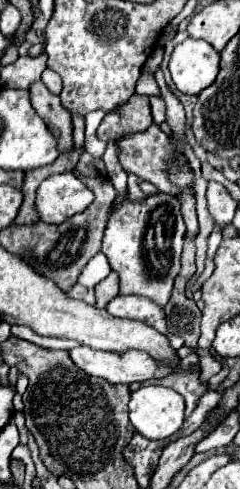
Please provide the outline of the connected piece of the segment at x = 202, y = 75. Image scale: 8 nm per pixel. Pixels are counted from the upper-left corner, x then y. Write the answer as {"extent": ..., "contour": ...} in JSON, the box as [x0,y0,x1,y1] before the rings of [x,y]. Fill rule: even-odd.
{"extent":[170,37,220,95],"contour":[[[188,37],[170,57],[170,73],[178,91],[198,95],[210,87],[220,71],[220,53],[206,41]]]}

